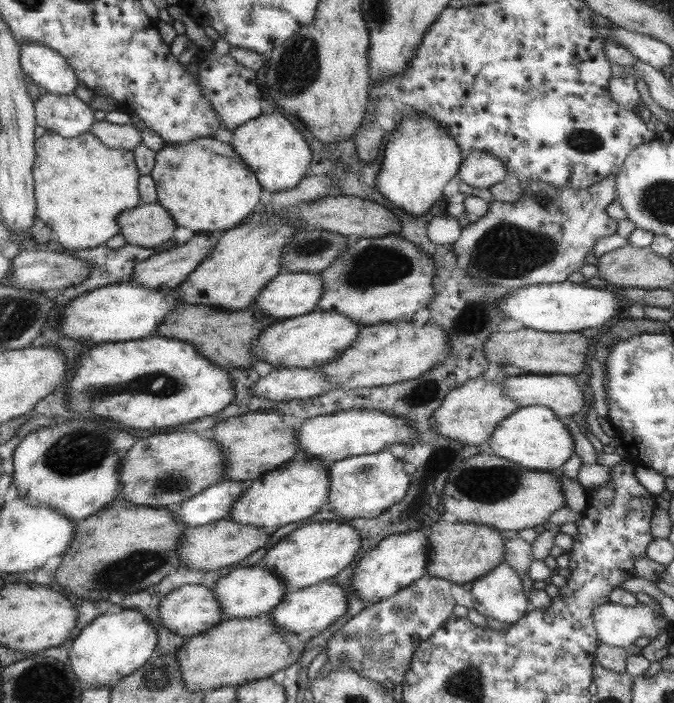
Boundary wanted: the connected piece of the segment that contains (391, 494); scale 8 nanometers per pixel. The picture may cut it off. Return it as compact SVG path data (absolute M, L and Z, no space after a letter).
M389 452L347 457L327 465L329 475L328 507L343 518L375 518L389 506L399 502L409 486L409 474L403 471L403 463Z

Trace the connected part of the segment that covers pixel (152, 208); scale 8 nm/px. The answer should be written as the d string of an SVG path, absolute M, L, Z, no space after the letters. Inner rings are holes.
M157 202L153 204L141 203L133 209L123 210L118 215L117 221L119 233L121 233L127 244L153 248L154 250L159 250L170 242L169 238L171 238L176 227L167 210L163 209Z

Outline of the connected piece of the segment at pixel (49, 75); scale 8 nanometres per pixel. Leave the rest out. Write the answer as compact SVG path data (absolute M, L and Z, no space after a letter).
M26 43L19 48L19 64L24 74L29 76L45 93L52 95L73 95L73 88L79 84L71 65L50 47L43 44Z

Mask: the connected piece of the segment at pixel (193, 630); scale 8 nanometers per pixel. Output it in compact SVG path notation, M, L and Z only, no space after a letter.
M196 584L180 586L163 596L158 612L161 624L184 638L201 634L221 621L214 590Z

